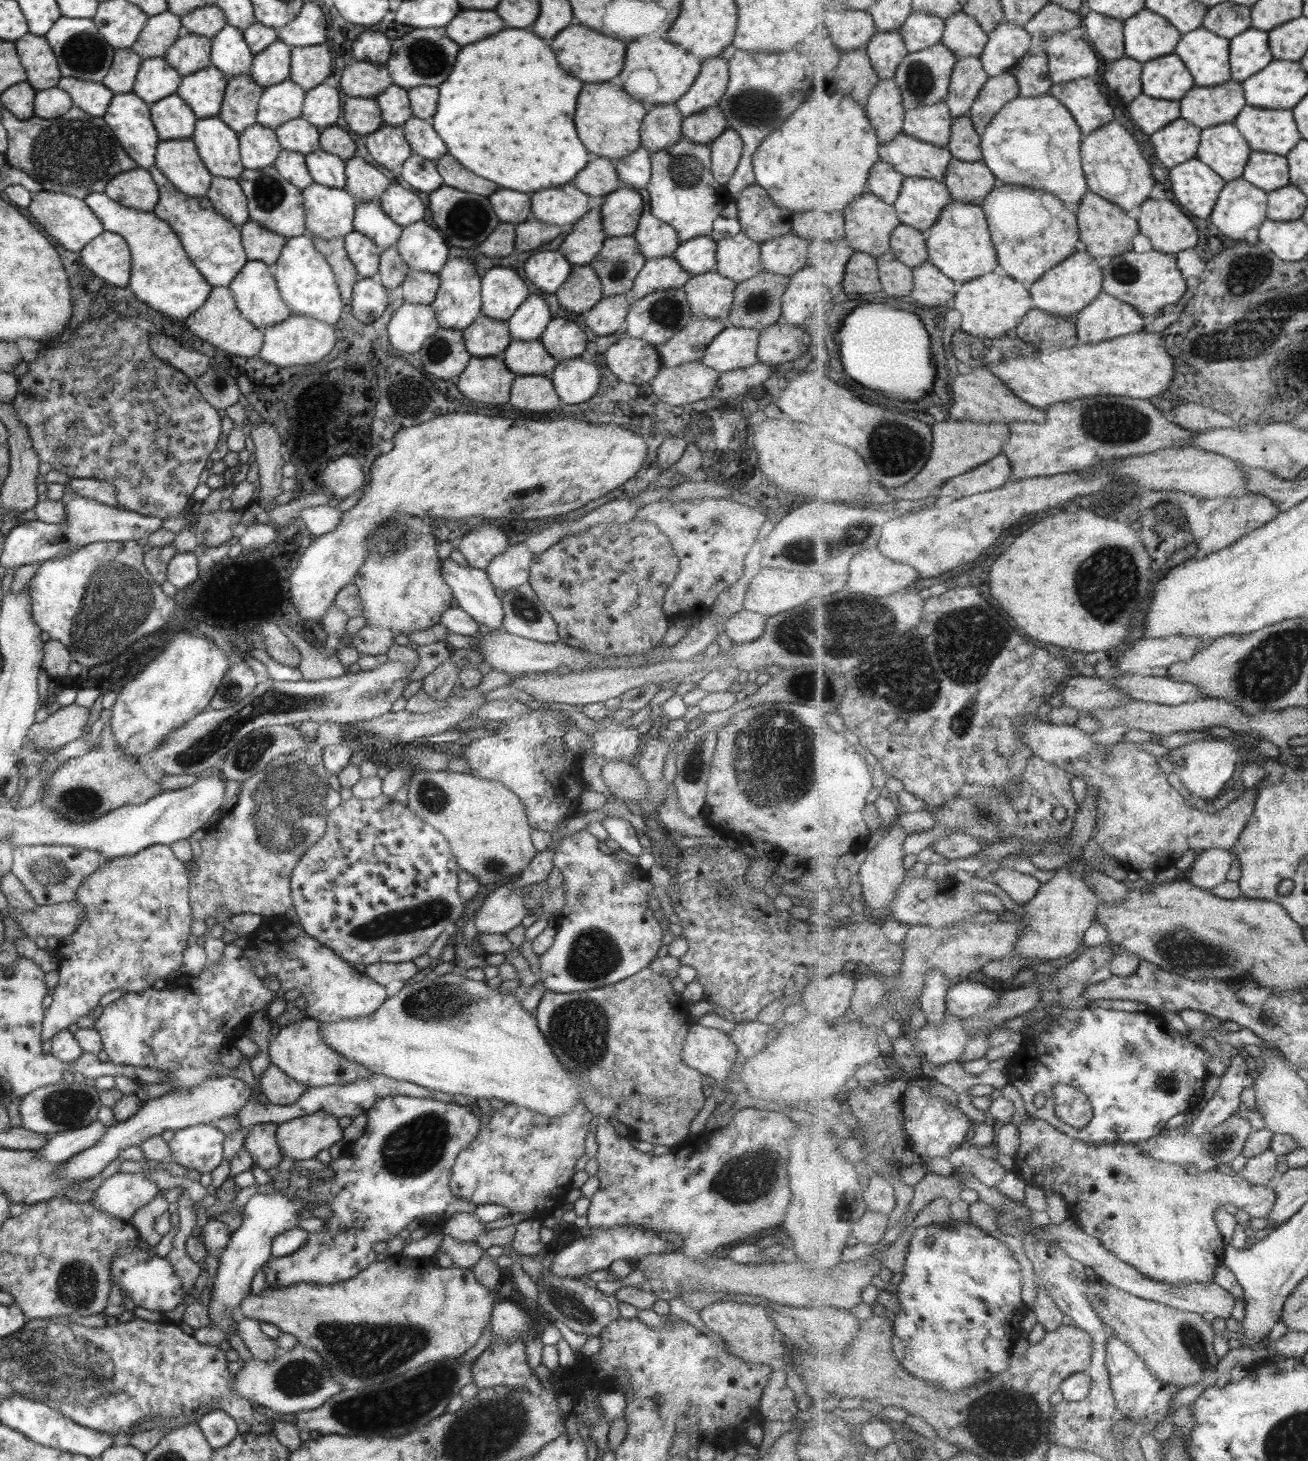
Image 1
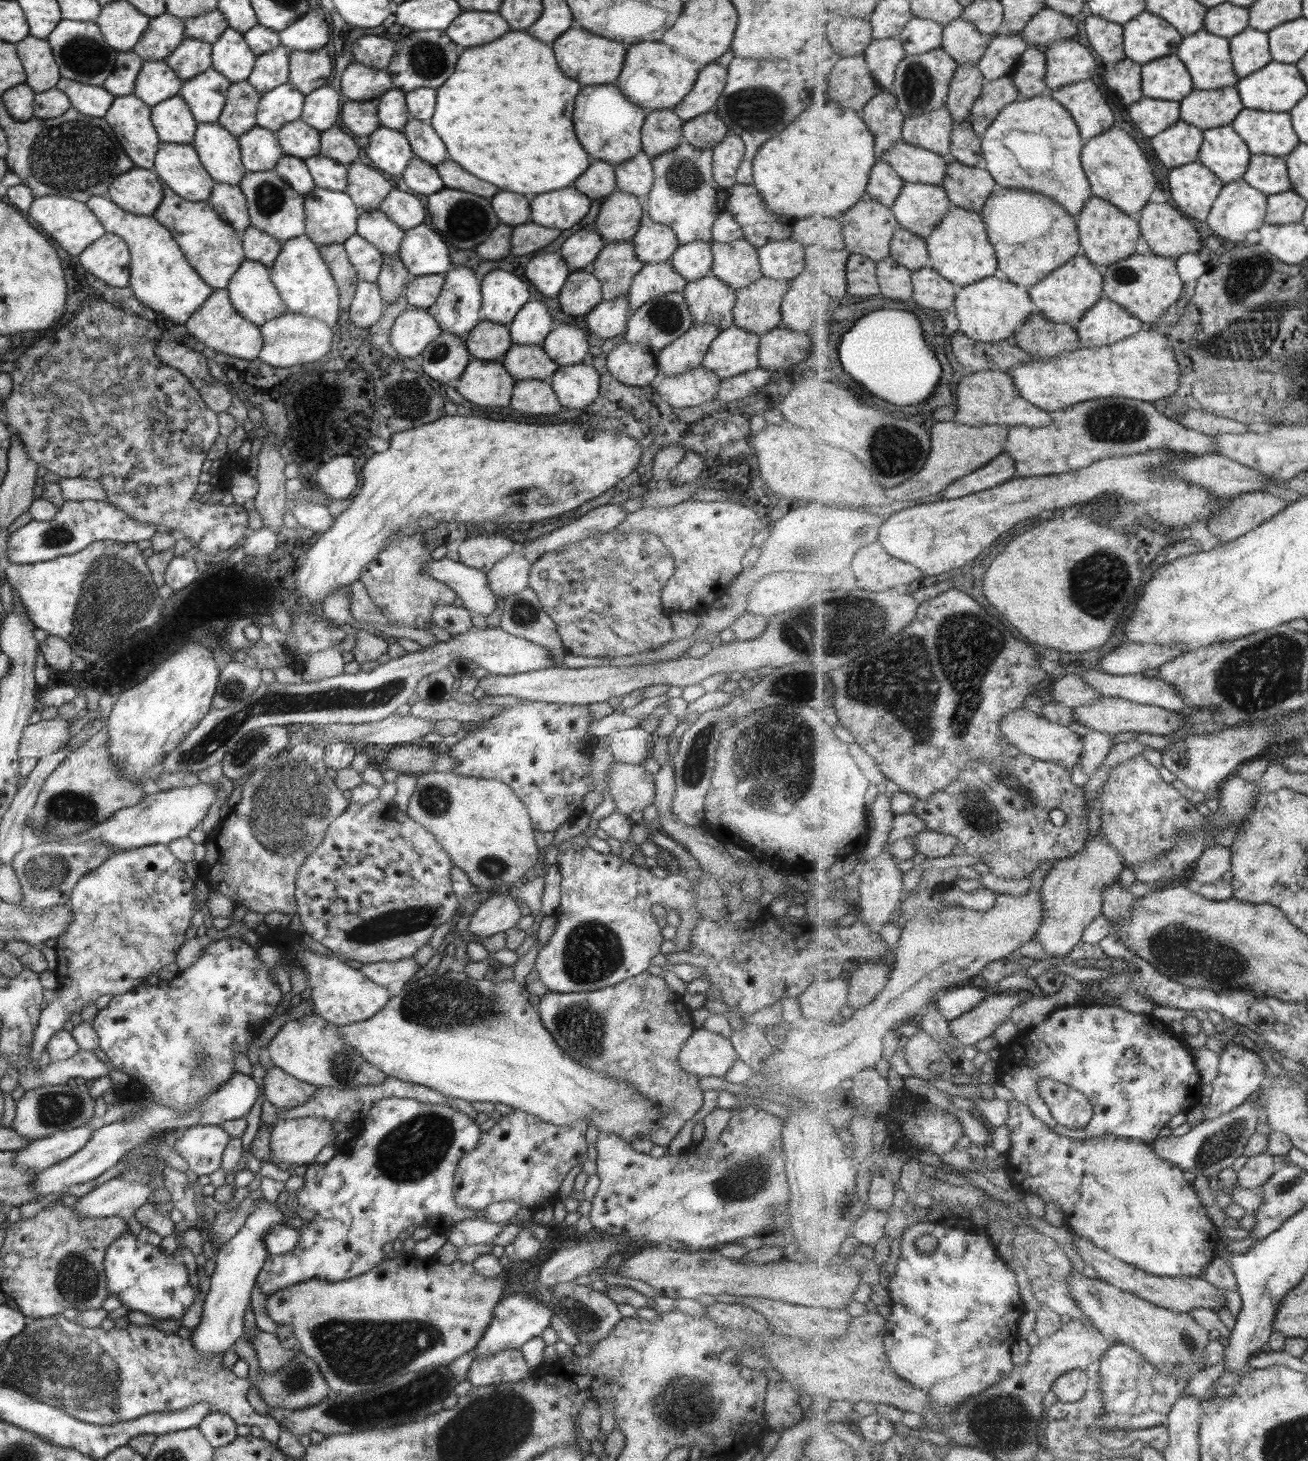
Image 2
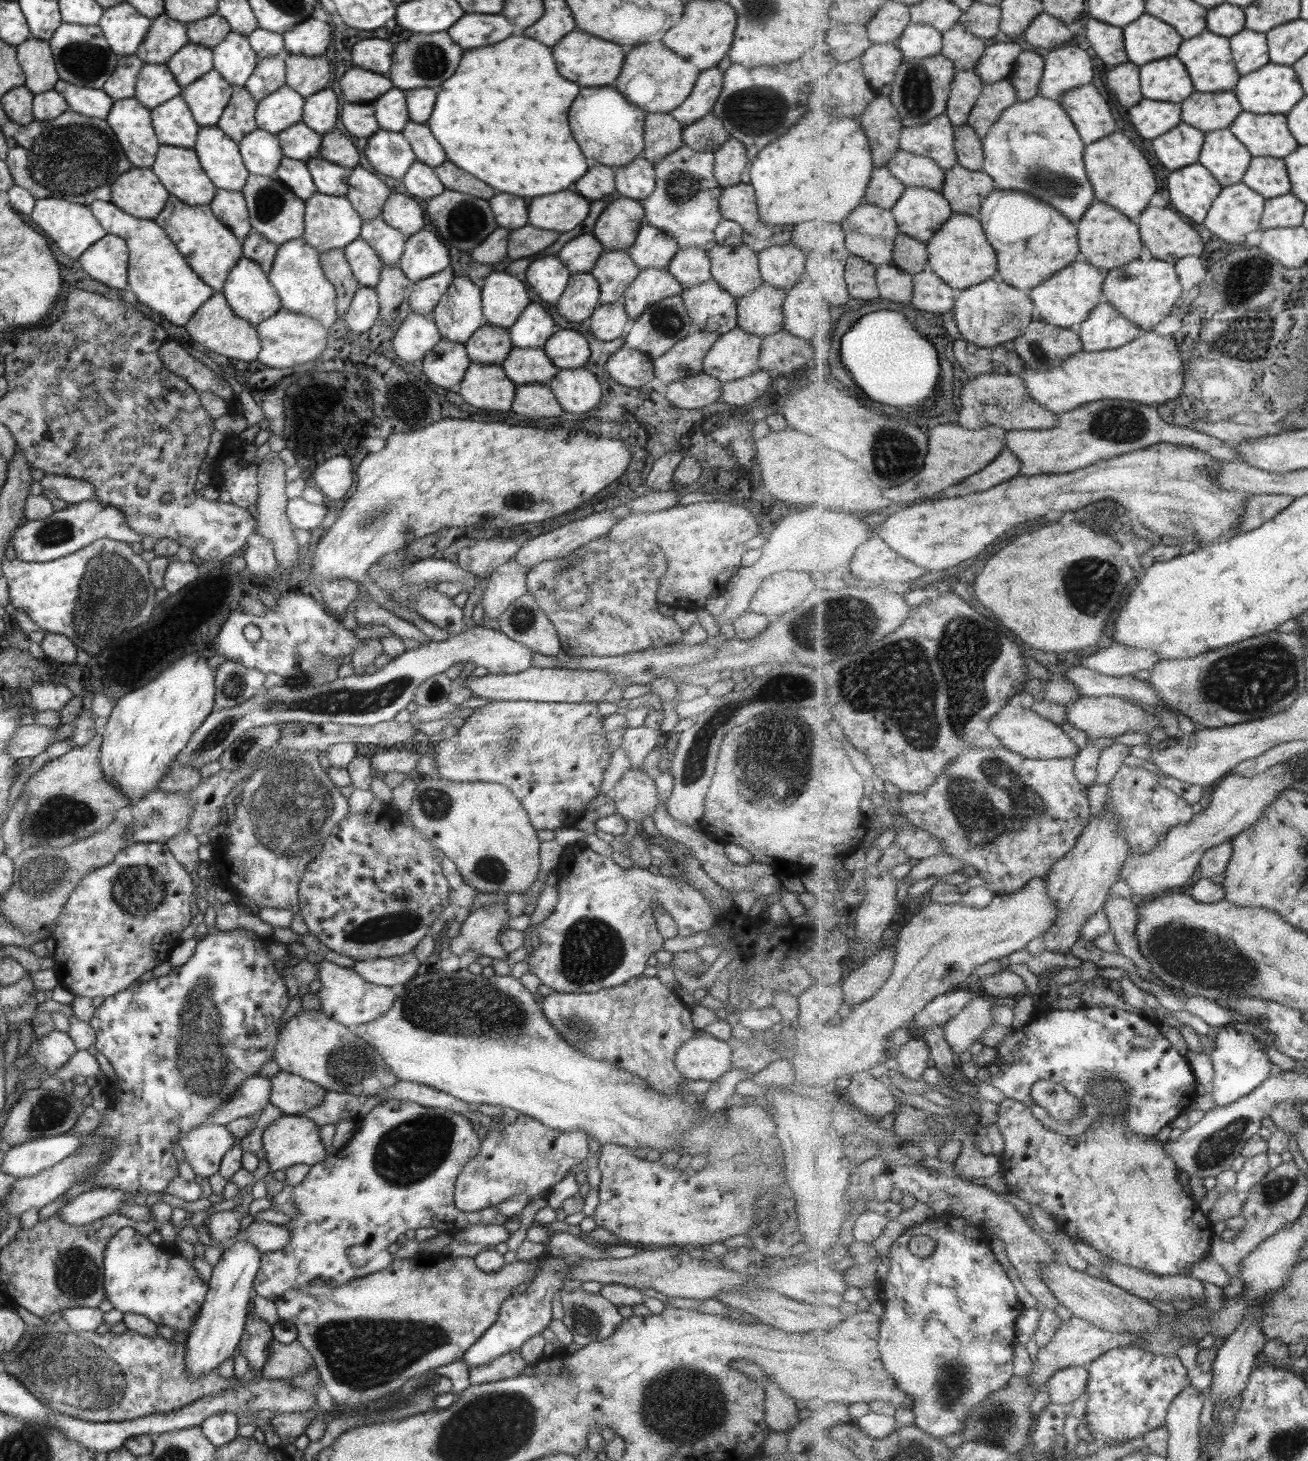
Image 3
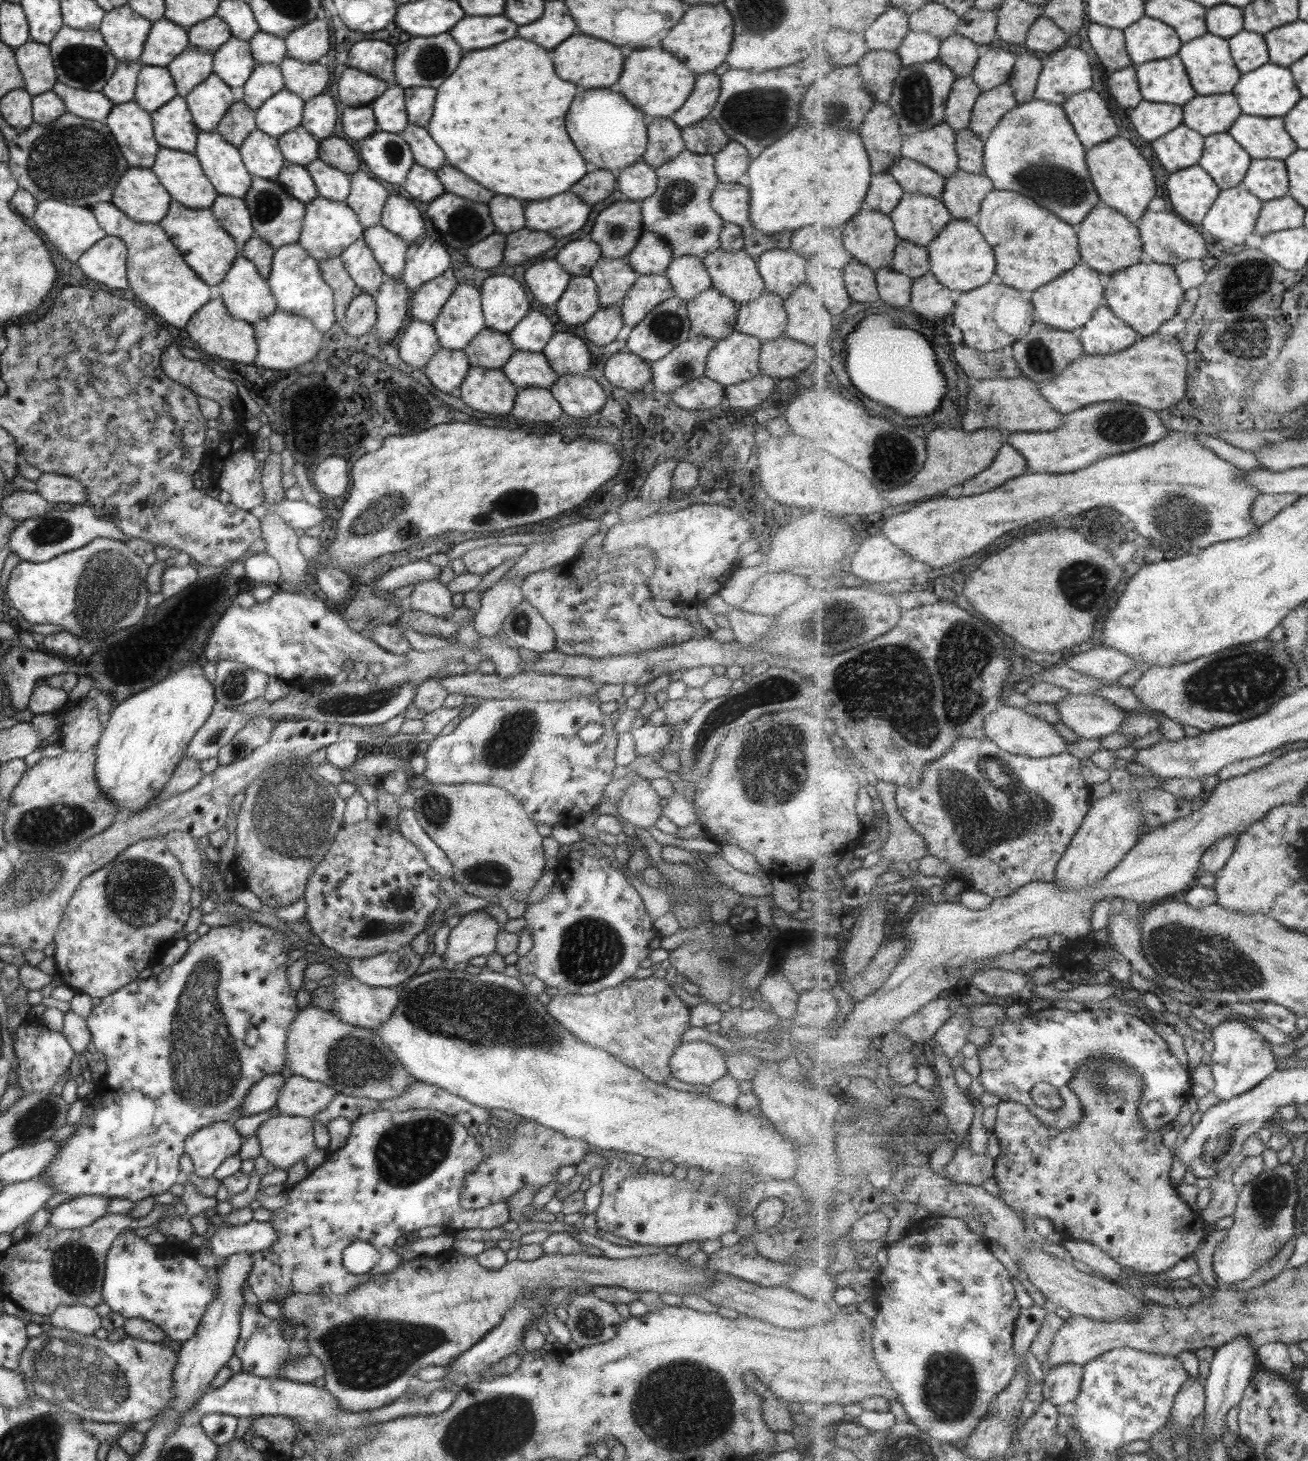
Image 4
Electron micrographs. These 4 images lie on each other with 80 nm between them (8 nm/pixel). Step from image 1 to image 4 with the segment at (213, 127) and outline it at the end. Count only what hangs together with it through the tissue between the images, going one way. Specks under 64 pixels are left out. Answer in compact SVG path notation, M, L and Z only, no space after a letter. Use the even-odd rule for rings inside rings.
M214 130L199 131L193 155L216 193L244 198L252 176L244 167L238 148L225 142Z

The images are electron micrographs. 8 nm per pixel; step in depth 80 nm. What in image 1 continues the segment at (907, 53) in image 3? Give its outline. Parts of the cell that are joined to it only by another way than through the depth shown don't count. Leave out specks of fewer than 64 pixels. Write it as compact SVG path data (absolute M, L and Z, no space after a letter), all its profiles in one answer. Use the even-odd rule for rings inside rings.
M913 10L913 15L909 17L905 25L903 25L899 32L904 37L905 44L909 52L919 52L926 48L935 46L944 40L944 32L946 29L946 21L941 17L937 17L931 13L919 12Z

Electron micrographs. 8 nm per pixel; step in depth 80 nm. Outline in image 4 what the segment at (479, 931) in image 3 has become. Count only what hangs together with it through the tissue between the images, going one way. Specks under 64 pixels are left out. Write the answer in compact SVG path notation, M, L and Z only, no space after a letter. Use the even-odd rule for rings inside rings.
M481 910L467 913L447 936L443 959L451 960L456 965L470 958L491 955L495 952L495 936L499 930L487 912Z

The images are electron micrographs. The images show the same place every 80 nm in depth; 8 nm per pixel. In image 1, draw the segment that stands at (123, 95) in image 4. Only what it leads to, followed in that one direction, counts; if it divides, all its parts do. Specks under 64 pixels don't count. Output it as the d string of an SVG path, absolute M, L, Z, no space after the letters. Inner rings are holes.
M130 48L114 49L111 68L101 80L101 85L115 95L117 93L132 93L133 82L142 63Z

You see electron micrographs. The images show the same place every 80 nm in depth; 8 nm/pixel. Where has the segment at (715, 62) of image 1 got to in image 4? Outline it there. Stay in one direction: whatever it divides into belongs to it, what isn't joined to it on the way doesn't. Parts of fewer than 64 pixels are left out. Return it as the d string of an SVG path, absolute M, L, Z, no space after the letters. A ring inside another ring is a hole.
M713 72L696 76L694 88L685 102L669 118L680 129L707 117L715 106L721 84Z

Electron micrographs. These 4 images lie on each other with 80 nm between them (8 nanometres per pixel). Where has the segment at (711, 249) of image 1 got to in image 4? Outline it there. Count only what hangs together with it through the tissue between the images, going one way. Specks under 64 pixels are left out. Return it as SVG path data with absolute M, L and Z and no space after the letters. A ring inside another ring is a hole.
M694 256L672 259L663 274L679 300L691 300L710 287L710 278L701 258Z

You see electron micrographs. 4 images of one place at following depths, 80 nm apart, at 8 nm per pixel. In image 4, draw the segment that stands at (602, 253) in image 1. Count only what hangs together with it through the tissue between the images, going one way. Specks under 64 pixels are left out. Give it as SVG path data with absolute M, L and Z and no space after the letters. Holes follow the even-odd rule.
M602 256L593 265L588 276L598 290L598 308L619 307L625 293L638 277L624 258Z

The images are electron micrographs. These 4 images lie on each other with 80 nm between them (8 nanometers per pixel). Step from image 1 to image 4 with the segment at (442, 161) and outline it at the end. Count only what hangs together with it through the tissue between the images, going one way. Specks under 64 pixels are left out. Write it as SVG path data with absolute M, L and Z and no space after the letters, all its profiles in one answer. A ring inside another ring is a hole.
M442 166L434 173L442 184L445 193L451 193L473 202L480 202L481 204L485 204L493 196L489 190L481 188L479 184L475 184L473 180L469 180L465 174L457 172L451 166Z

